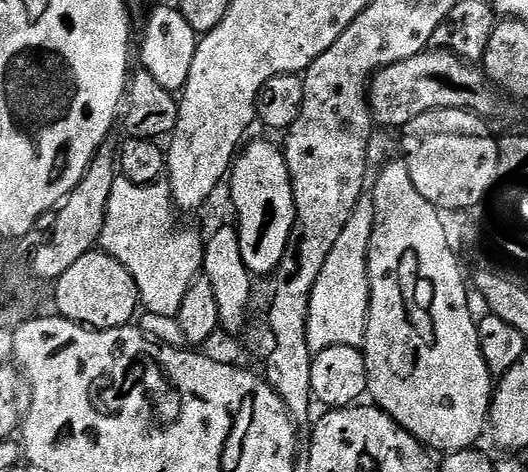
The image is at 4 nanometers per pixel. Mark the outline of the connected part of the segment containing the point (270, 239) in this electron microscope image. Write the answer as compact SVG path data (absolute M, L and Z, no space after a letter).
M248 141L246 145L240 149L230 171L229 171L229 186L231 182L231 202L235 205L235 218L237 229L239 231L239 239L241 240L241 260L245 260L245 268L252 276L259 276L259 274L267 274L267 276L274 275L275 271L279 269L281 260L285 256L285 248L289 244L289 236L293 232L293 224L295 223L295 201L293 200L293 184L289 176L289 168L287 161L283 158L283 151L278 145L275 146L271 142L251 142Z

